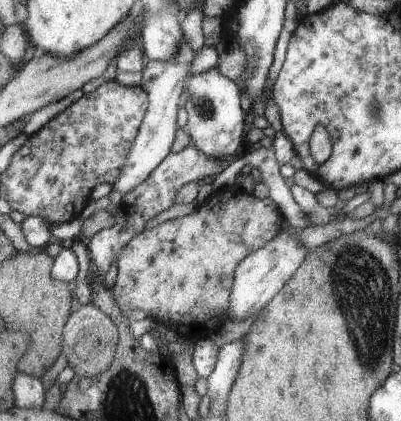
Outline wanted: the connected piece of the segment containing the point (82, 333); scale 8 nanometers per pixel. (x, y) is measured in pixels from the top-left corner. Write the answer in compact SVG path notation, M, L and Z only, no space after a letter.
M91 303L83 305L68 317L64 325L64 353L67 364L80 375L93 376L105 371L111 363L117 345L115 325L97 307Z

